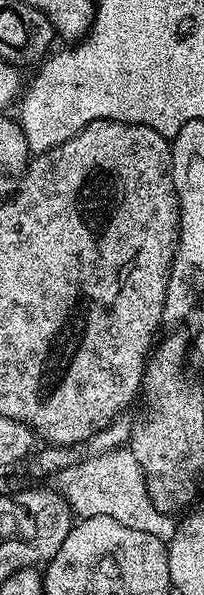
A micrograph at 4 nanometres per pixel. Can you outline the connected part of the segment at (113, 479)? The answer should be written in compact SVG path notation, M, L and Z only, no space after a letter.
M122 447L80 458L78 463L67 466L54 474L53 481L55 481L54 488L70 503L72 512L78 518L109 515L125 527L148 532L164 541L170 538L170 518L153 509L143 468L134 458L130 448Z

